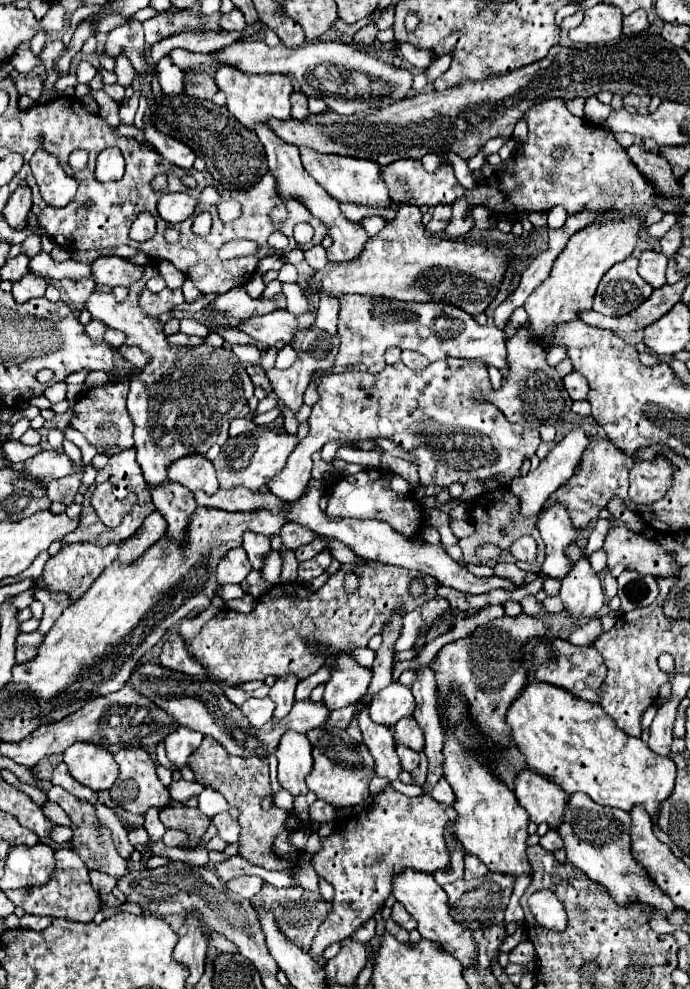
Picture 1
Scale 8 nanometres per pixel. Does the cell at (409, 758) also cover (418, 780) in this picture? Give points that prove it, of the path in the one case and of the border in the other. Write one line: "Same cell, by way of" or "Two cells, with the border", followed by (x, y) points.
Two cells, with the border (411, 773), (420, 765), (420, 757), (418, 752)

